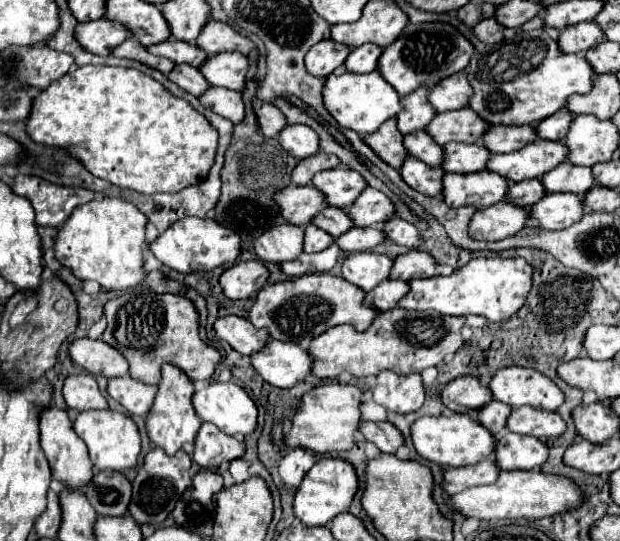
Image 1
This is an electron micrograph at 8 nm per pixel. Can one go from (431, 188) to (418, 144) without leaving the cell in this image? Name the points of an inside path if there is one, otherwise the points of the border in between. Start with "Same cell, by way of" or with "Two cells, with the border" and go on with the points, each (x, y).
Two cells, with the border (407, 156), (419, 159), (419, 162), (424, 162), (426, 163), (426, 165), (430, 165), (430, 167), (439, 166)

